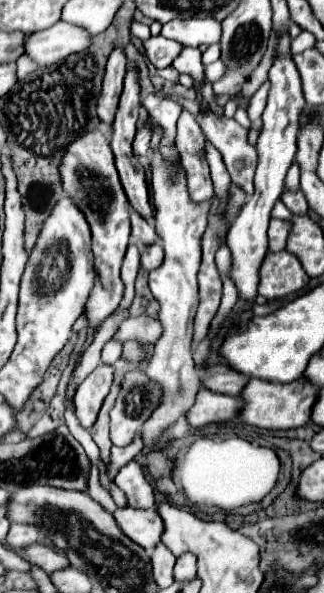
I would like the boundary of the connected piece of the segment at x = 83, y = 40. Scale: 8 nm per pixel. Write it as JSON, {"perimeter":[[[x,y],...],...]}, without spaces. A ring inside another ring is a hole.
{"perimeter":[[[57,21],[53,27],[45,31],[37,31],[33,35],[25,37],[23,49],[25,55],[31,57],[39,65],[57,63],[59,59],[65,59],[71,53],[85,51],[89,47],[89,35],[81,31],[81,27],[73,27],[71,23]]]}

